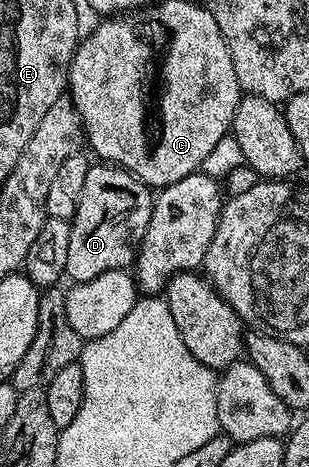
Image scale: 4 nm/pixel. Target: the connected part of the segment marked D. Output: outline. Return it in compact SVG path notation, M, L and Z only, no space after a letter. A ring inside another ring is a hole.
M105 162L91 163L88 174L84 181L84 194L80 194L80 202L76 206L76 214L70 221L70 237L68 238L68 266L66 267L66 276L74 282L88 282L92 278L100 278L100 274L108 274L108 270L126 270L138 259L138 247L144 238L144 230L148 230L148 218L152 218L154 209L154 196L151 189L147 188L144 182L140 182L135 176L125 168L119 168Z

